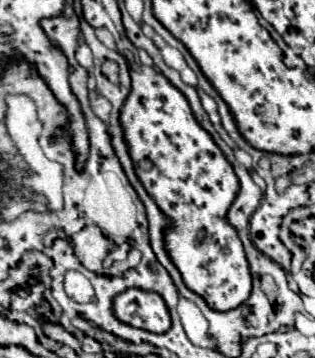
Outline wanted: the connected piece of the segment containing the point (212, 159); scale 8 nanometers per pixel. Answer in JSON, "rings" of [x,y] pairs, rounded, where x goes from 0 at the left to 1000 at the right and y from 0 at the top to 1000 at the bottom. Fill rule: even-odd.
{"rings":[[[429,165],[416,193],[416,260],[384,299],[378,344],[390,355],[390,383],[410,411],[410,433],[422,444],[441,506],[486,550],[511,595],[537,612],[537,634],[524,645],[524,696],[568,751],[581,791],[613,818],[644,830],[670,863],[746,863],[797,818],[790,735],[746,634],[733,634],[721,617],[721,589],[759,534],[759,500],[670,377],[619,338],[581,260],[549,243],[498,193],[435,176],[441,170]]]}

